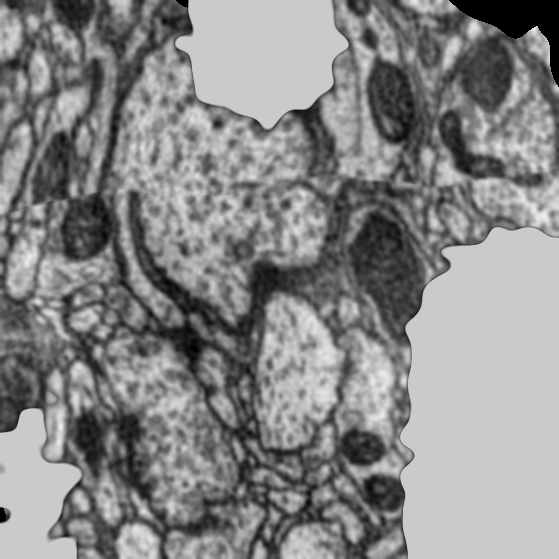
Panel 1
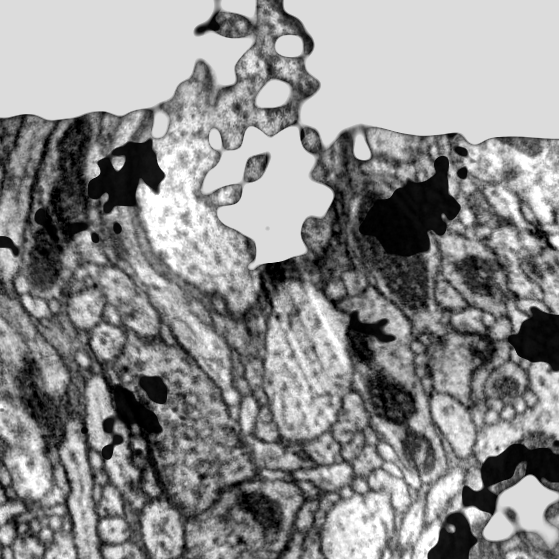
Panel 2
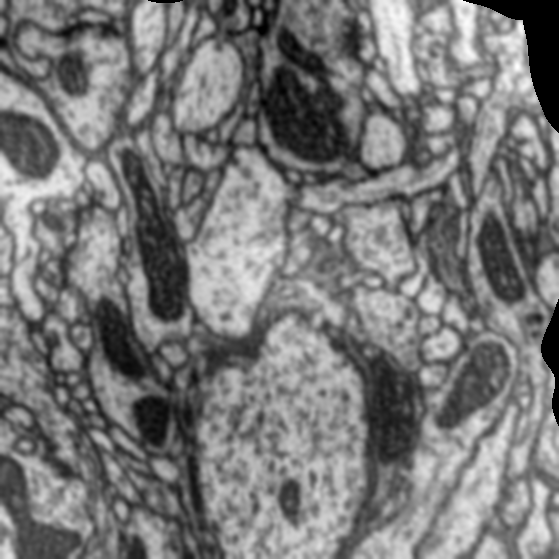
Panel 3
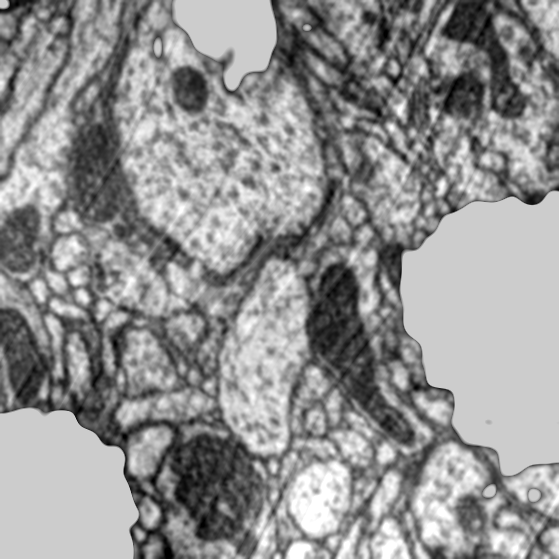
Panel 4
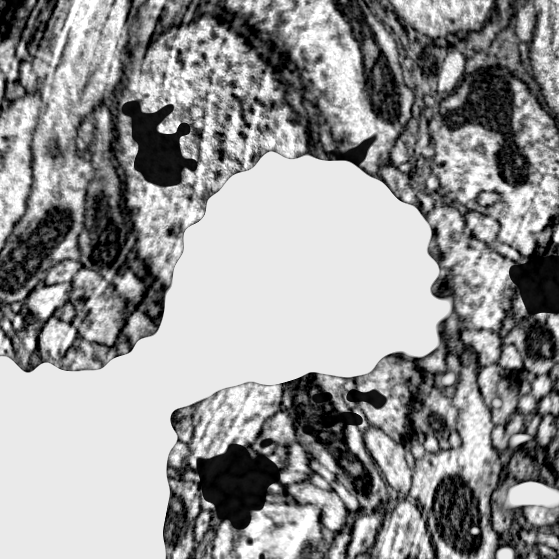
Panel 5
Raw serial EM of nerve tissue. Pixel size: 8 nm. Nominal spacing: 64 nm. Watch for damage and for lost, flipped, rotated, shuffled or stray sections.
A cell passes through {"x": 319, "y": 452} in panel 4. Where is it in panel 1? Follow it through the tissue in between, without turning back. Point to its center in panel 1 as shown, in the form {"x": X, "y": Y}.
{"x": 291, "y": 503}

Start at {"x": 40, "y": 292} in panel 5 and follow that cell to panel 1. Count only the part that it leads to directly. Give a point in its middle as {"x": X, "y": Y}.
{"x": 82, "y": 320}

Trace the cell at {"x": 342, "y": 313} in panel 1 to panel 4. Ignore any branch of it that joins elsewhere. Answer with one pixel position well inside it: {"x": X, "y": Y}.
{"x": 341, "y": 232}

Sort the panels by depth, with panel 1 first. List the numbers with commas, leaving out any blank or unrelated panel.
1, 2, 5, 3, 4

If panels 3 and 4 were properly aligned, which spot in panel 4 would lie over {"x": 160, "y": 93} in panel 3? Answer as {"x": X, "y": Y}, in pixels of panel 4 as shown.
{"x": 372, "y": 487}

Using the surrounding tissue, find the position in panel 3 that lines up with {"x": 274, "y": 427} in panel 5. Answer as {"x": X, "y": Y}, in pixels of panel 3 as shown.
{"x": 189, "y": 227}

